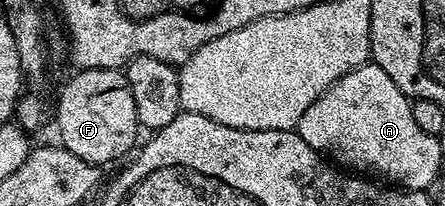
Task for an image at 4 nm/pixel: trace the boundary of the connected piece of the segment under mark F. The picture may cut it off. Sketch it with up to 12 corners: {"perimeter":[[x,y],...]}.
{"perimeter":[[82,69],[57,97],[60,144],[108,166],[138,144],[116,69]]}

